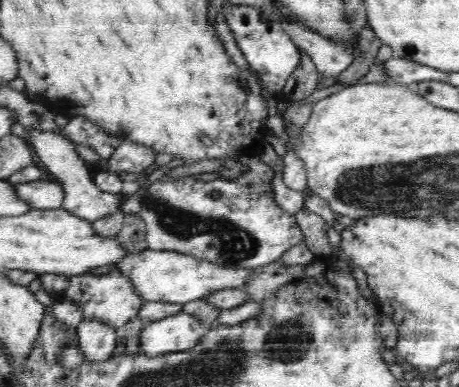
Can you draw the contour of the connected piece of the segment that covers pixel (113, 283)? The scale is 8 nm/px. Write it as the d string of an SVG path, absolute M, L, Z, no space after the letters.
M115 270L106 275L86 273L72 277L66 291L55 294L56 300L60 300L62 297L76 303L79 301L82 304L85 317L101 317L116 328L124 326L134 317L139 317L139 311L146 304L146 298L142 293L139 293L138 284L132 278L132 274L124 274Z

